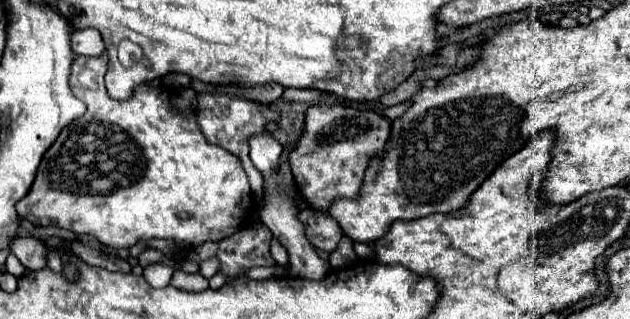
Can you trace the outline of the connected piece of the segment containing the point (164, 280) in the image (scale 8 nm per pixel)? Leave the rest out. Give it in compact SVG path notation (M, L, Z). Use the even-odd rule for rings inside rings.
M149 264L149 266L143 270L143 278L145 278L147 284L153 286L153 288L165 288L165 286L169 286L173 272L175 272L175 270L173 270L171 266L165 266L165 264Z

